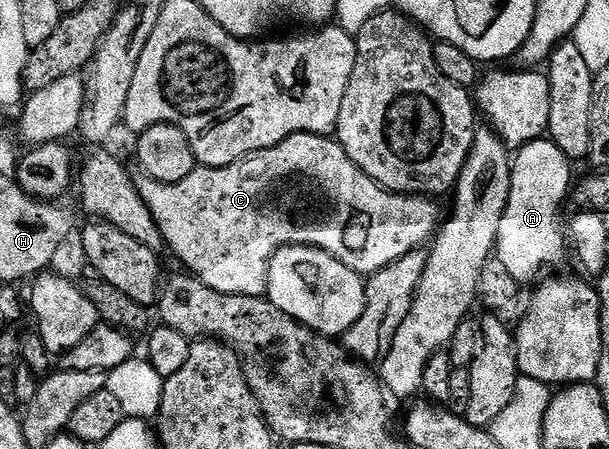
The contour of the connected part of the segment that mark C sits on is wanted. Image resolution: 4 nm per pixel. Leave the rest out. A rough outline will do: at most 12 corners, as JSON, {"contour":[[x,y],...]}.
{"contour":[[326,135],[135,184],[209,289],[262,296],[283,247],[370,277],[438,202]]}

